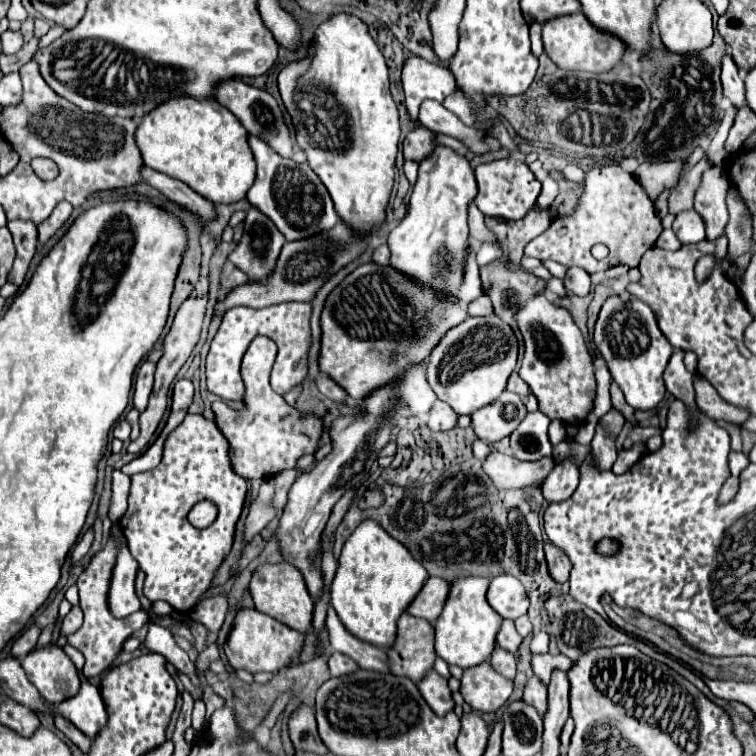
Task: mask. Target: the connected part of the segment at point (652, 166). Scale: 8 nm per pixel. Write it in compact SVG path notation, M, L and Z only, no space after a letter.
M664 160L664 162L644 162L636 168L634 176L638 184L644 188L648 198L656 202L656 198L664 190L672 190L684 172L686 160Z

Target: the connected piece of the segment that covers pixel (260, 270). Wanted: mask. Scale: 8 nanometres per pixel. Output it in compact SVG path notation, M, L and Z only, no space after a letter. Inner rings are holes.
M250 208L244 220L242 240L236 244L228 260L244 270L250 280L262 280L274 270L274 260L284 242L286 238L278 232L274 222L258 208Z

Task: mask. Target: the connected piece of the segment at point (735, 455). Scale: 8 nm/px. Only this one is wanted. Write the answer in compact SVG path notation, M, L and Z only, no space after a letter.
M730 452L728 460L730 460L730 472L732 472L730 478L738 478L738 474L750 464L748 456L744 456L742 452Z

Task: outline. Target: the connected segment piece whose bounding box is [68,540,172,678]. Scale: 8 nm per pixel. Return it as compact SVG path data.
M108 540L106 546L90 560L90 564L84 568L84 572L80 574L78 578L78 590L80 590L80 608L84 612L84 624L78 632L74 632L72 636L68 636L68 644L72 644L74 648L78 648L86 662L84 662L84 676L86 678L94 678L94 676L100 676L104 670L110 668L110 664L114 662L114 658L118 656L118 652L122 650L122 644L124 640L140 630L148 620L150 620L150 614L156 614L156 616L170 616L172 614L172 606L166 604L164 600L158 600L158 602L152 602L150 610L138 610L134 614L130 614L128 618L114 618L108 610L108 602L106 602L106 592L108 592L108 582L110 582L110 572L112 572L112 566L114 566L114 560L116 560L116 552L114 552L116 544L114 540Z

